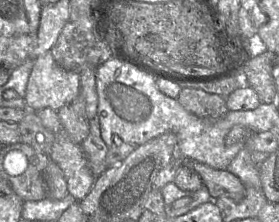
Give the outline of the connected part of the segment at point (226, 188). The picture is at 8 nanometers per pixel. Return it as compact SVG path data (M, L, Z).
M192 159L182 160L182 165L194 170L200 176L203 185L207 187L213 198L228 197L234 201L240 201L244 198L245 185L236 175L227 170L214 169Z

